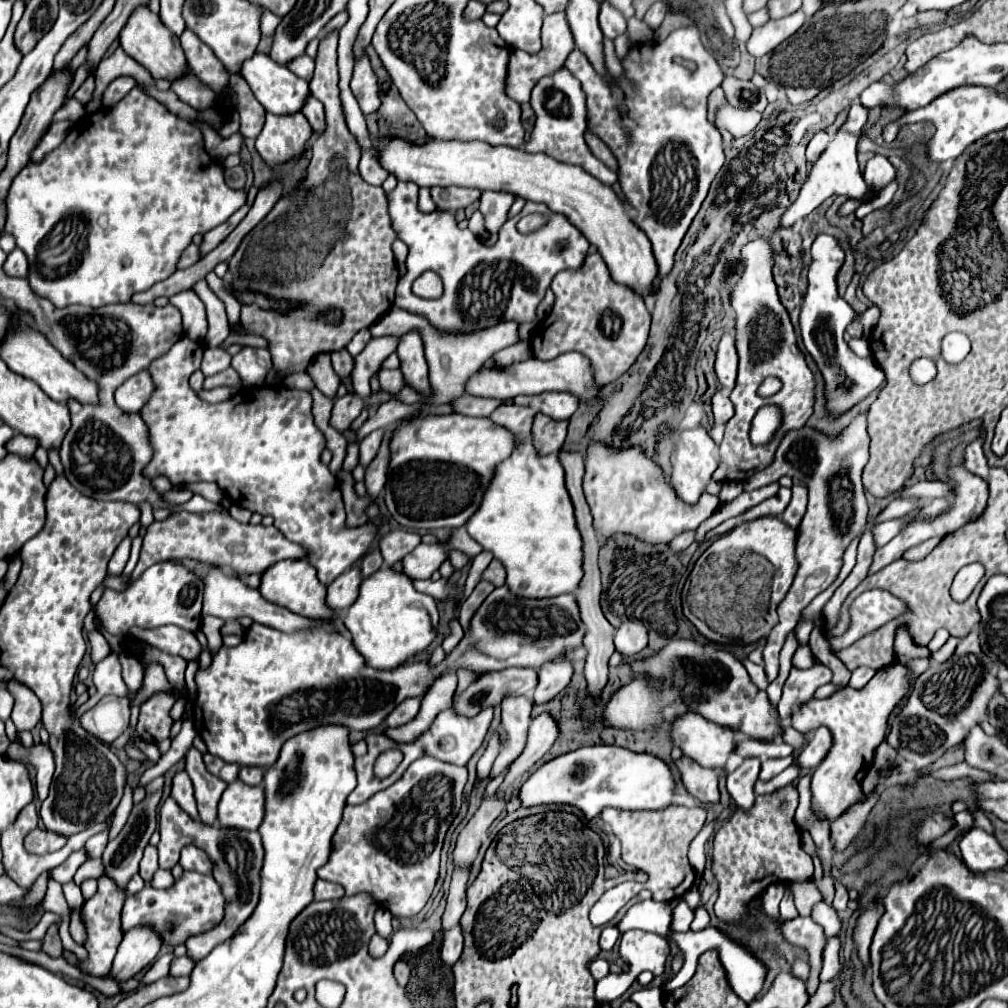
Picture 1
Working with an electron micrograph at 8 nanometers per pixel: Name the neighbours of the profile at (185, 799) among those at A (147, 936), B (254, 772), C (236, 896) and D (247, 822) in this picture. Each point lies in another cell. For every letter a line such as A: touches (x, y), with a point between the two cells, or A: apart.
A: apart
B: apart
C: touches (183, 809)
D: apart

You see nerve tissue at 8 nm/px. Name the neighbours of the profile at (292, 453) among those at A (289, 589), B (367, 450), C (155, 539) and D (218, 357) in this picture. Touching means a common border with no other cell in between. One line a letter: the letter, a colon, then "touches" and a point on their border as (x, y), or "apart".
A: touches (316, 571)
B: apart
C: touches (290, 540)
D: touches (202, 357)

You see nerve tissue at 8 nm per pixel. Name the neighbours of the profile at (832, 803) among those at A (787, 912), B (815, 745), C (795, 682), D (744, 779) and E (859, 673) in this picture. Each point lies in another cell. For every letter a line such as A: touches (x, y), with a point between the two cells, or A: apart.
A: apart
B: touches (829, 747)
C: touches (798, 708)
D: apart
E: touches (865, 685)

